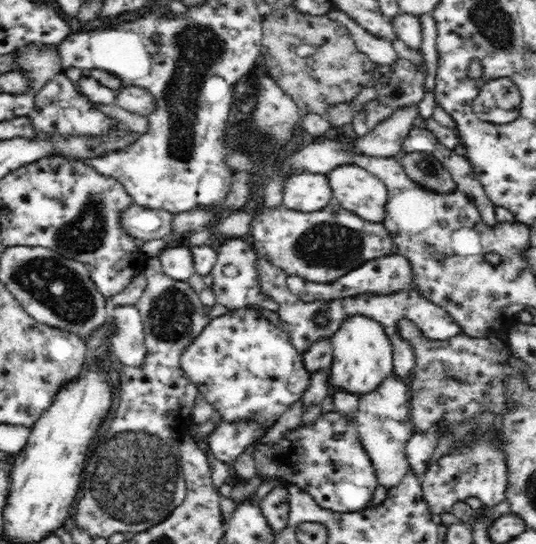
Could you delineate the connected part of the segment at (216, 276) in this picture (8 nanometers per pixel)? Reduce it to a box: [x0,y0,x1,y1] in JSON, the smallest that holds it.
[212,238,279,312]

